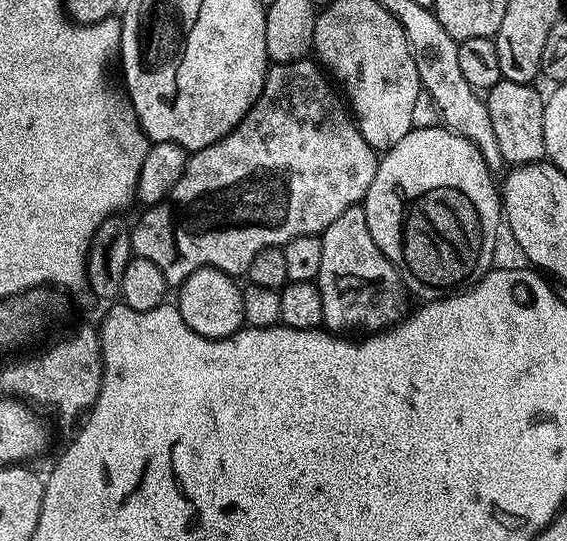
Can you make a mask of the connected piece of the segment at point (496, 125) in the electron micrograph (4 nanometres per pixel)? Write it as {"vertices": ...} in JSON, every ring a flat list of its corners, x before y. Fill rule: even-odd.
{"vertices":[[502,78,501,82,487,91,483,98,487,112,491,116,491,128,499,144,501,161,510,167,526,166,532,162,540,162,546,157,543,136,545,98,535,87,536,85,528,82,512,82]]}

